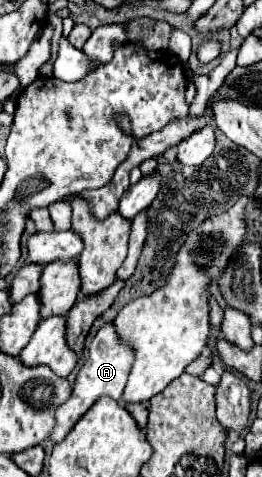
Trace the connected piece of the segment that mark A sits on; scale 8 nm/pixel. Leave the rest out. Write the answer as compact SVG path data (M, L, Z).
M105 322L97 334L93 336L91 340L91 346L89 346L89 356L87 356L87 362L79 368L77 372L77 378L75 378L75 386L73 386L73 394L67 402L63 402L59 408L57 408L57 414L55 414L55 420L57 420L57 426L53 428L51 432L51 440L57 444L61 442L67 432L75 426L75 422L93 406L93 402L107 394L115 400L121 400L123 396L123 388L127 384L127 376L129 376L129 370L131 370L131 364L135 360L135 350L117 334L117 328L113 322Z

